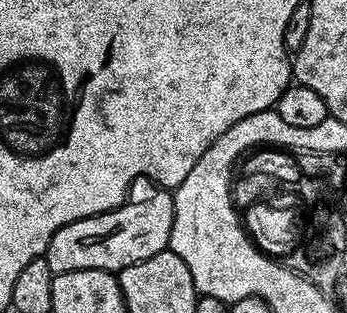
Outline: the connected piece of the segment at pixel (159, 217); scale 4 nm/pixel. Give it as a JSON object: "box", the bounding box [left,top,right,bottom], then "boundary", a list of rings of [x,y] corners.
{"box":[44,192,174,274],"boundary":[[[154,192],[158,193],[143,201],[130,199],[117,209],[76,219],[76,223],[60,227],[60,231],[52,235],[44,254],[48,267],[54,274],[85,269],[117,271],[132,263],[152,259],[157,253],[167,252],[174,222],[174,199],[169,192]]]}

